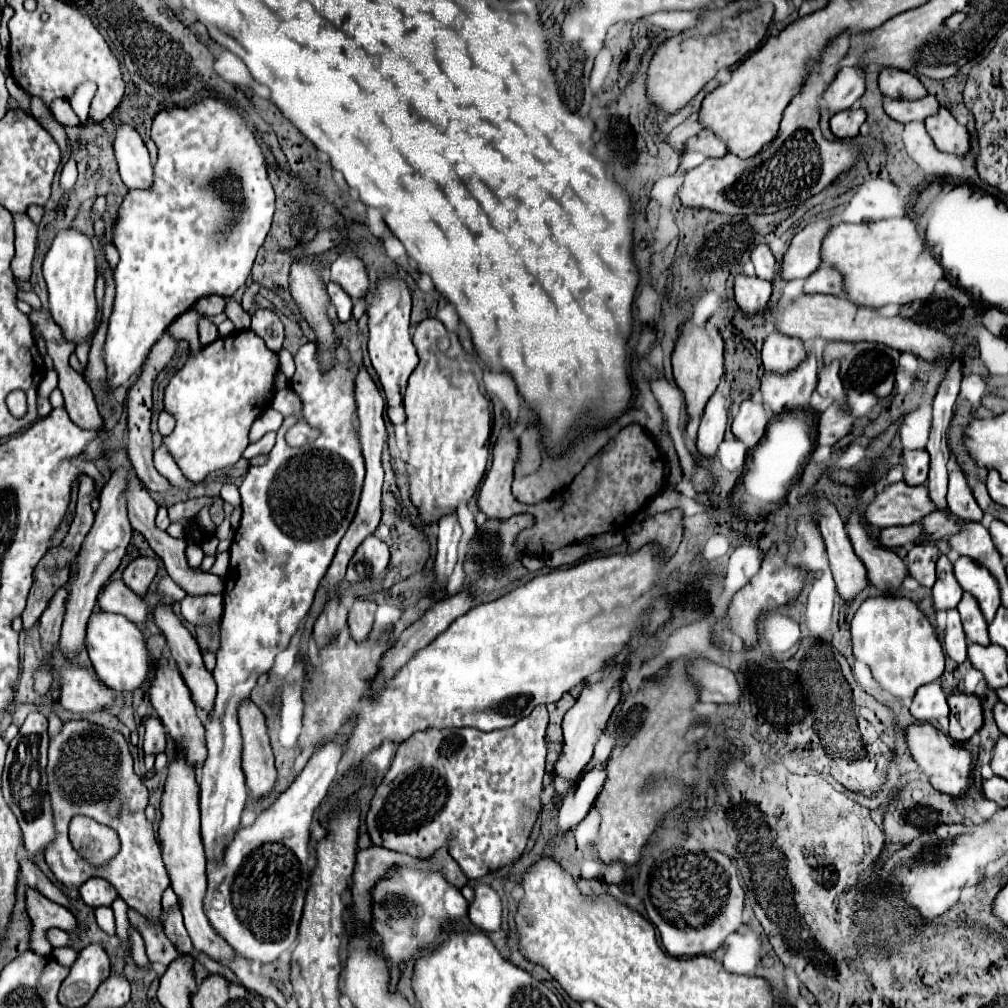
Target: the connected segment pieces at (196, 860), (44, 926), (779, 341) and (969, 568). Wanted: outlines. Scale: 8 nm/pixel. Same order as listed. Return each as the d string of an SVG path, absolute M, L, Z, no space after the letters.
M176 753L174 763L168 767L166 791L162 795L162 821L160 821L160 845L162 859L166 871L170 875L170 883L180 901L180 911L184 915L184 925L192 937L192 943L198 951L204 951L214 961L226 961L234 957L234 949L214 931L206 913L204 913L204 893L206 893L206 857L200 841L200 811L198 811L198 781L194 769L188 769L188 763L182 761L180 753Z
M36 889L26 891L26 903L28 903L28 915L32 919L32 935L30 935L30 949L38 955L49 957L53 947L46 938L46 931L52 927L64 929L66 933L78 931L76 917L64 909L58 903L52 903L50 899L42 897Z
M776 329L766 337L762 347L762 363L766 371L772 373L788 373L806 357L804 343L798 337L788 337L778 333Z
M960 557L954 563L954 575L960 587L976 597L984 613L984 619L990 623L1000 607L1000 589L992 573L982 565L978 565L976 561L972 561L970 557Z

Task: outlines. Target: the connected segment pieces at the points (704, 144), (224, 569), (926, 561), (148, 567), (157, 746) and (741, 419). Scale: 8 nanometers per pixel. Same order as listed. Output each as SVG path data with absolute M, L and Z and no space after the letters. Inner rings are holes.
M704 129L696 137L686 141L686 151L700 151L706 157L724 157L726 145L710 129Z
M226 551L219 553L216 556L215 563L208 572L214 573L218 576L226 576L228 573L228 567L230 568L230 557L229 553Z
M914 545L908 551L908 573L924 587L932 587L936 581L936 561L940 557L934 545Z
M140 555L140 557L136 557L136 559L124 569L122 579L124 579L124 583L126 583L130 589L134 589L136 595L144 597L146 591L148 591L148 587L150 587L150 583L152 583L152 579L156 577L158 569L160 569L160 567L158 567L158 561L156 561L154 557L144 557L144 555Z
M156 715L146 721L146 735L144 735L144 753L158 755L166 749L166 731Z
M746 399L740 405L738 415L732 421L732 433L746 443L746 447L754 447L760 437L764 435L768 425L768 415L762 403L756 403L754 399Z

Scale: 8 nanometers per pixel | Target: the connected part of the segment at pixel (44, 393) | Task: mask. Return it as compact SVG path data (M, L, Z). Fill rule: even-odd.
M48 371L48 375L44 377L44 381L42 381L40 387L38 387L38 395L40 395L42 399L48 399L50 393L56 389L56 385L58 385L58 375L56 375L56 371Z

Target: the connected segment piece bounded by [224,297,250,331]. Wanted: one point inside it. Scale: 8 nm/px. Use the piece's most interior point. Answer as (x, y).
(241, 319)

